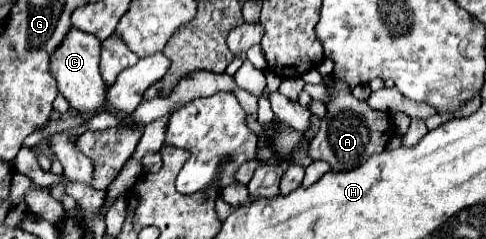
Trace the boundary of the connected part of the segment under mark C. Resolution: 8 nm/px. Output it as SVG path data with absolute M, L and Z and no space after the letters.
M70 28L66 38L52 54L52 76L58 82L58 90L78 114L90 116L104 106L106 86L102 82L98 62L100 62L100 40L92 38L92 34L80 32L78 28Z

